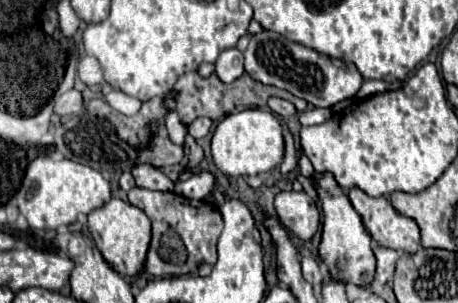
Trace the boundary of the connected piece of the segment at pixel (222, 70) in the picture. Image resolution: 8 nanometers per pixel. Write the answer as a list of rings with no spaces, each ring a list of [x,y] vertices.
[[[237,48],[223,50],[215,60],[215,72],[219,74],[219,78],[223,78],[223,82],[233,82],[235,78],[239,78],[239,74],[245,72],[243,52],[239,52]]]

